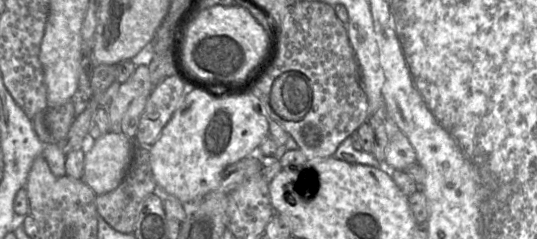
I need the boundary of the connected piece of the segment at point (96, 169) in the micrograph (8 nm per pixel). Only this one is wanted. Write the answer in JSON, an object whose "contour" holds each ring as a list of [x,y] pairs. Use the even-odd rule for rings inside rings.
{"contour":[[[113,131],[94,140],[84,156],[82,180],[96,195],[120,185],[131,163],[133,143],[132,138]]]}

